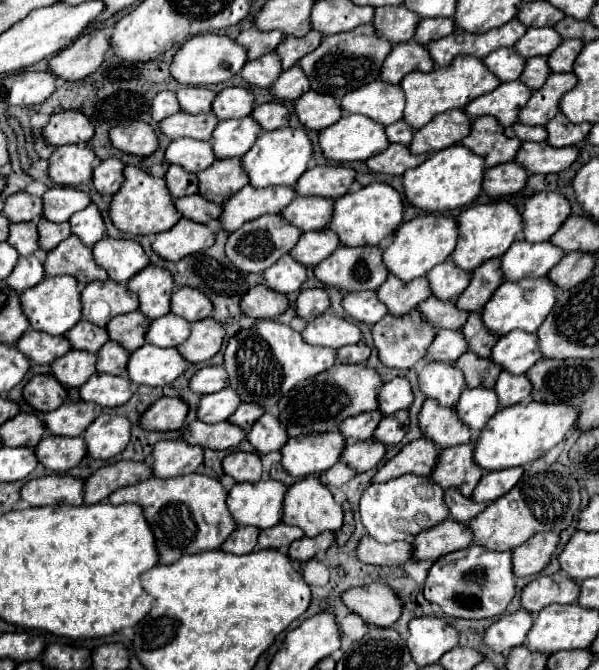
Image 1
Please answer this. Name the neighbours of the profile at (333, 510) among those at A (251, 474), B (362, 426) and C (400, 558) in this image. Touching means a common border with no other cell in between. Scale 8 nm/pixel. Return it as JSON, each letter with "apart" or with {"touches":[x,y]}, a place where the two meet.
{"A":"apart","B":"apart","C":"apart"}

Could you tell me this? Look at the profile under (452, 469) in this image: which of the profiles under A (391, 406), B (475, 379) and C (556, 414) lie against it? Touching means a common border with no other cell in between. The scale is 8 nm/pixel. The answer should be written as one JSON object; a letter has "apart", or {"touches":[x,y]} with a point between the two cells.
{"A":"apart","B":"apart","C":{"touches":[474,458]}}

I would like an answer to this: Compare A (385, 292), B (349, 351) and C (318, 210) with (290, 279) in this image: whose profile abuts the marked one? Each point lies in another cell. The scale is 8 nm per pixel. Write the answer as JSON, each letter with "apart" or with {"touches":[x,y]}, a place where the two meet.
{"A":"apart","B":"apart","C":"apart"}

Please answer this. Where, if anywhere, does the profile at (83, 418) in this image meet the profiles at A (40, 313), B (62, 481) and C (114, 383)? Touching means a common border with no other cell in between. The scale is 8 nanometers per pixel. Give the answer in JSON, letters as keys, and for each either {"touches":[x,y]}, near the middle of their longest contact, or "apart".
{"A":"apart","B":"apart","C":{"touches":[90,401]}}

